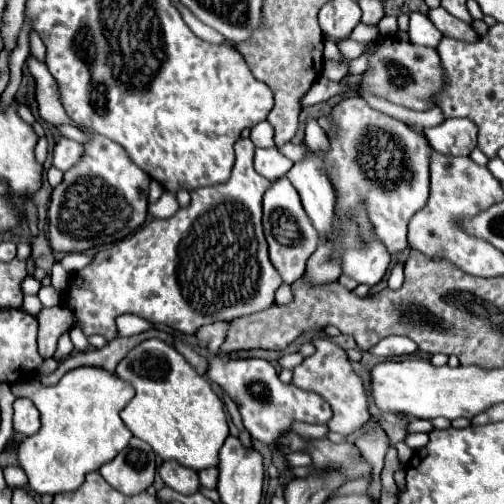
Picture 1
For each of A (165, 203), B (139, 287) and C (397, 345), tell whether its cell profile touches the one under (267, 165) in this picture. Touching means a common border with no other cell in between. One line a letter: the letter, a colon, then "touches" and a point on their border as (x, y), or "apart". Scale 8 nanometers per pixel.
A: apart
B: touches (256, 170)
C: apart

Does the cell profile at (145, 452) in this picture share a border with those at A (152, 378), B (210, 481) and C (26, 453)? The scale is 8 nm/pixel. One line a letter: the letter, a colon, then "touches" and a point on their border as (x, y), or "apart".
A: touches (147, 443)
B: apart
C: touches (116, 455)

